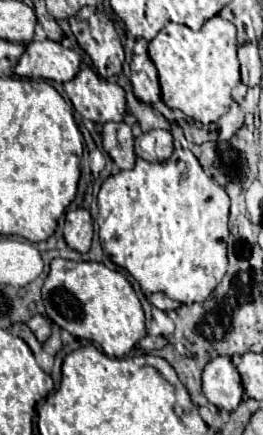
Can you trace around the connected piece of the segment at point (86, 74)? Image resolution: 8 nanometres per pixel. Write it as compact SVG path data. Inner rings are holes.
M86 65L72 81L64 83L64 91L70 97L74 109L92 123L124 121L126 117L124 89L118 83L98 77Z

